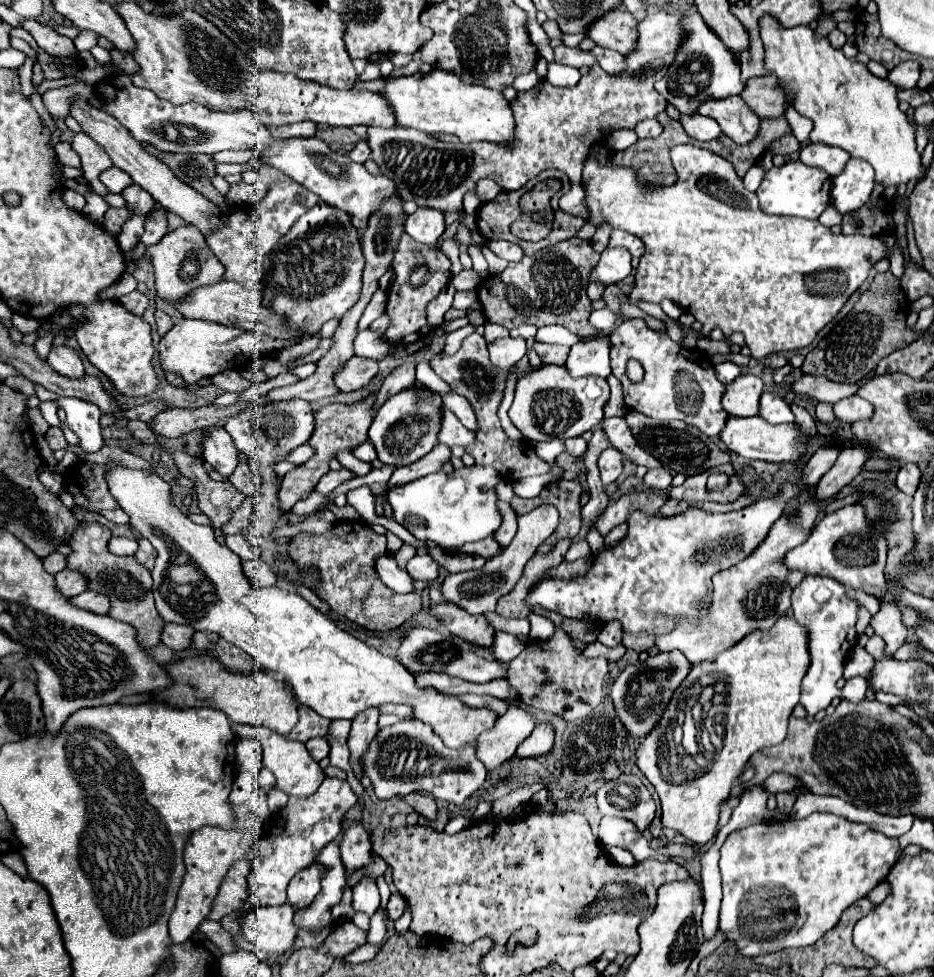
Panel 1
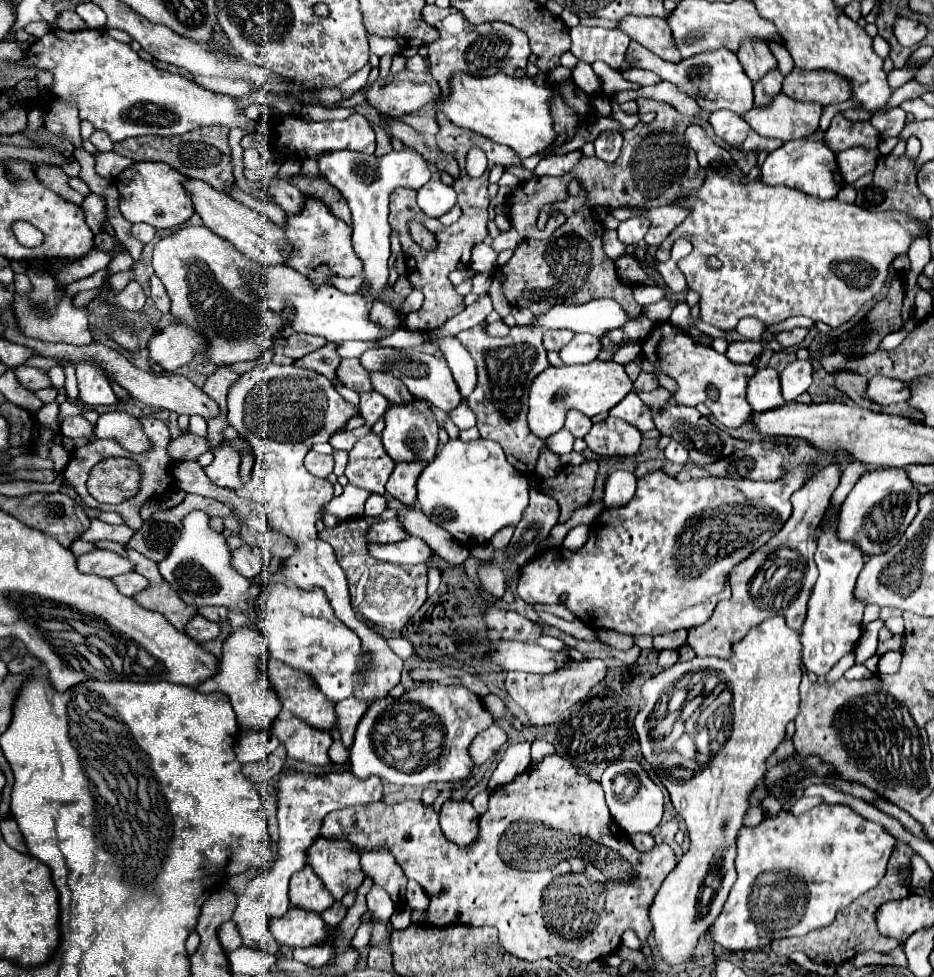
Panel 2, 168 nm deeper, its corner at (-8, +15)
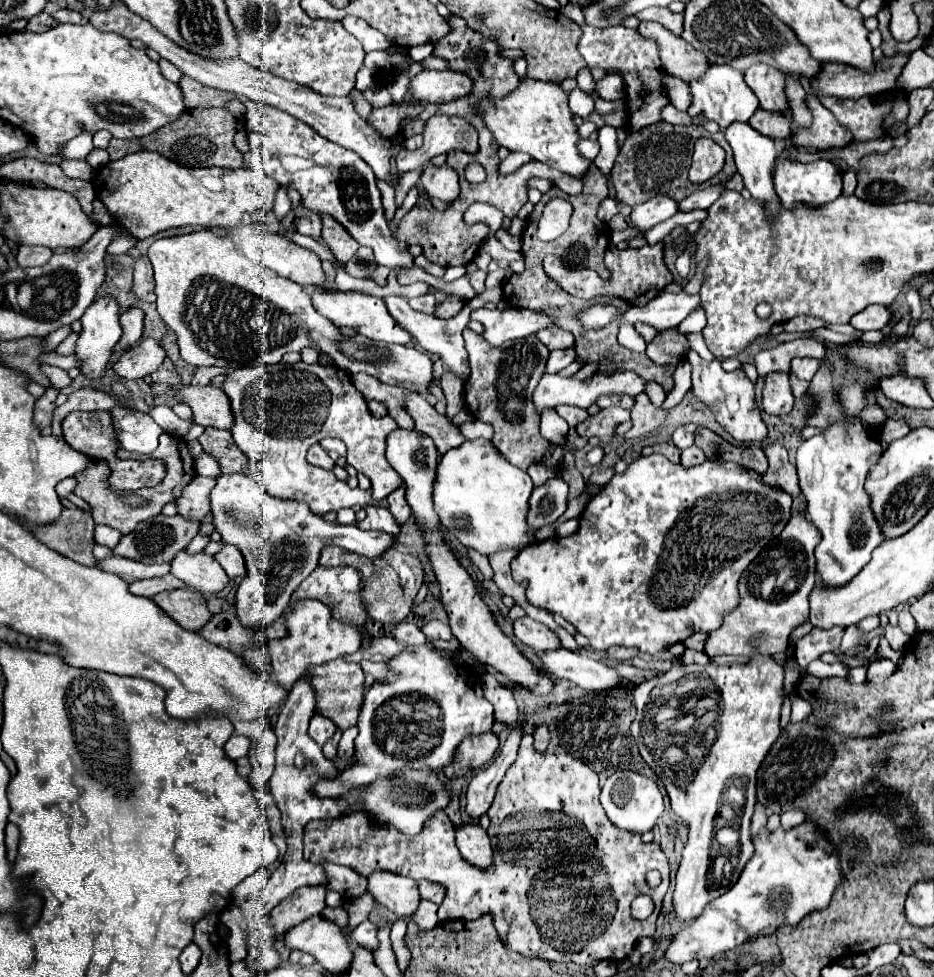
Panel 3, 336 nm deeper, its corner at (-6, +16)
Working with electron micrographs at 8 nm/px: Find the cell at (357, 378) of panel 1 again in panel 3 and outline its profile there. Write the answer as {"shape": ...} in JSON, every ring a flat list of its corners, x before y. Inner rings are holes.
{"shape":[[420,394,406,396,406,410,416,420,416,430,430,436,440,454,446,454,450,448,454,448,466,440,460,434,458,426,454,426,446,416,438,414,434,410,434,406,430,406]]}

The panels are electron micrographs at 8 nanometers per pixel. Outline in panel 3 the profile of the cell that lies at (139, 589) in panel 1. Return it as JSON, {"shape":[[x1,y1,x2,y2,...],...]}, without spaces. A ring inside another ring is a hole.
{"shape":[[168,590,158,596,152,596,152,600,172,618,176,620,182,628,198,632,206,626,210,620,210,612,206,608,206,600,200,592,194,590]]}

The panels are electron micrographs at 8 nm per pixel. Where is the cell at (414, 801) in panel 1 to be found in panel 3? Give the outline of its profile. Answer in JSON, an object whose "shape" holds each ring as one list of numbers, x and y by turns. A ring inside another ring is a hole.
{"shape":[[464,824,456,828,456,844,460,854,476,868,488,868,492,864,492,844,486,830,480,824]]}

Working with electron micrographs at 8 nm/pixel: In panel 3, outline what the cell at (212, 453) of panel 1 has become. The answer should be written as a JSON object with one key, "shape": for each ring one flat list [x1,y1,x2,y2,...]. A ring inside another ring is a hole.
{"shape":[[196,476,190,486,182,492,182,498,178,500,178,516,188,520,204,520,210,512,208,494,214,488,214,478]]}

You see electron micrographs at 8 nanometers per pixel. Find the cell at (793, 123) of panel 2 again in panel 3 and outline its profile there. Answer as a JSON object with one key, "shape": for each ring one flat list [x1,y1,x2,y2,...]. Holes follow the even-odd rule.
{"shape":[[806,96,808,108,812,110,814,122,810,128,796,128,792,134,792,140,798,146,814,148,814,150,832,150,832,148,844,148,854,142,848,128,842,128,834,114,822,106,818,96]]}

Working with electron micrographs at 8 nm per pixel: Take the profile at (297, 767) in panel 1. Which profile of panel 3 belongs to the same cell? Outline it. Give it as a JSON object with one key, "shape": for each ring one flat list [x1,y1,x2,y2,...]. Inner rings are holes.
{"shape":[[314,714,314,716,312,716,308,734,310,734,314,740,318,740,320,746,322,746,324,742,328,742,334,732,336,732,336,724,334,724,332,720,328,720,326,716,320,716,320,714]]}

